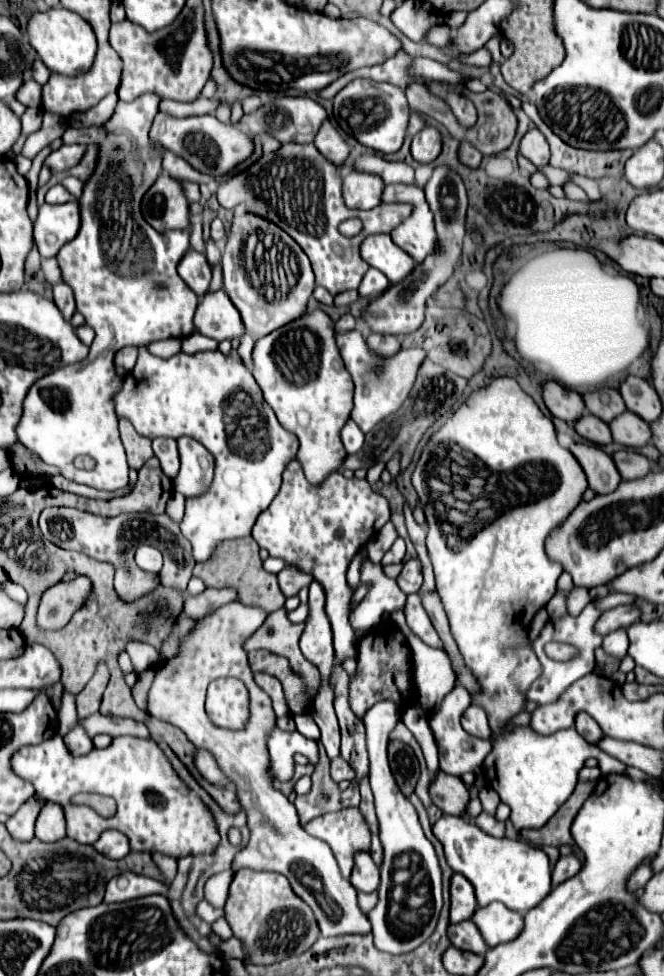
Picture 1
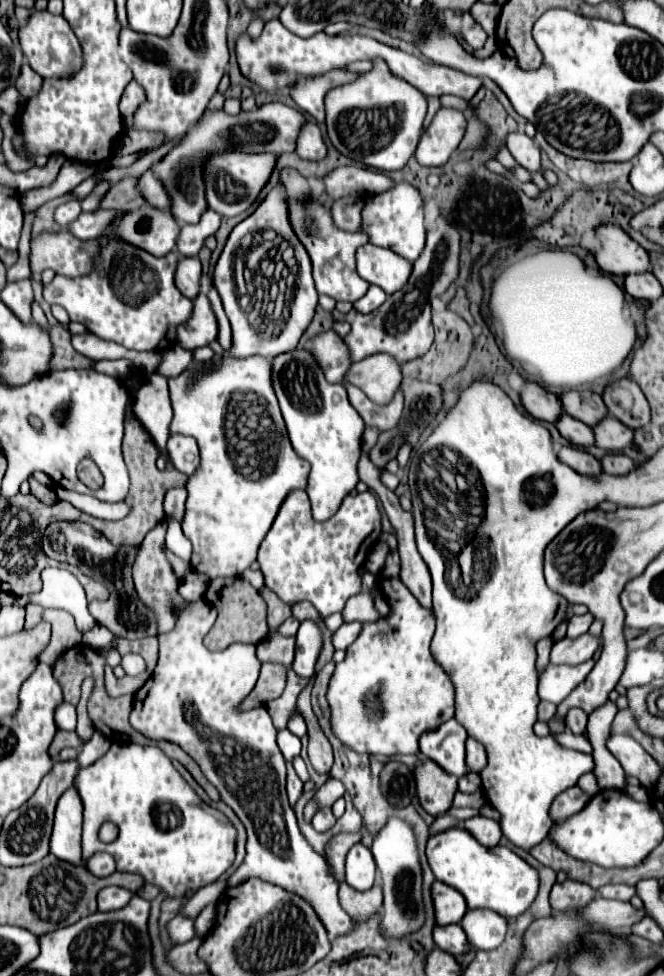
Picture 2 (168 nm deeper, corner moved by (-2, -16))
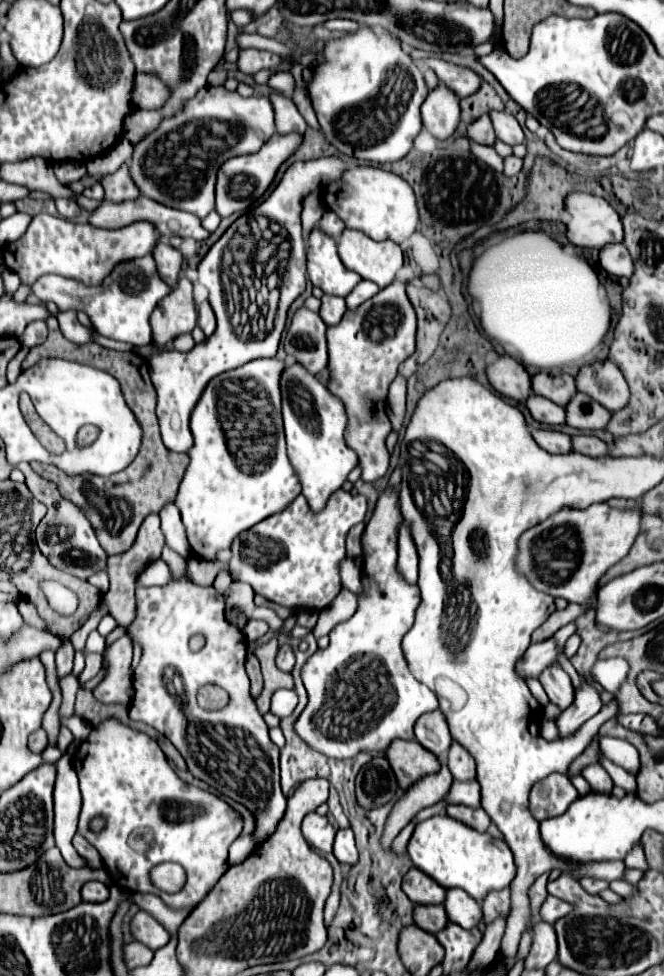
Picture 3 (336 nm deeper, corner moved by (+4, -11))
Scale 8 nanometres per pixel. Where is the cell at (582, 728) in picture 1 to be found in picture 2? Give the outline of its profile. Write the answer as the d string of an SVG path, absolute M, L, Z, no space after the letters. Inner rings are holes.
M569 708L567 712L567 726L575 732L575 734L583 734L587 728L587 714L579 708Z

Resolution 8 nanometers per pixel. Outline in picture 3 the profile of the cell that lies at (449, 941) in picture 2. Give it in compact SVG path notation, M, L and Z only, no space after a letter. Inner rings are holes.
M415 905L415 925L421 927L423 931L437 935L439 931L445 929L447 923L449 923L449 919L447 919L447 913L443 907L433 907L433 905L419 907L419 905Z

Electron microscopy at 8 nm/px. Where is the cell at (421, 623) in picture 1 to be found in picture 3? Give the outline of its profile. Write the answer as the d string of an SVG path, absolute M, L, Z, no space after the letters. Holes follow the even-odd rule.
M389 487L385 495L379 497L375 513L369 519L361 539L365 557L361 583L365 587L365 593L359 595L359 607L351 619L339 623L329 633L329 647L323 651L319 649L313 657L309 657L301 671L309 703L297 719L295 731L307 745L327 757L349 759L361 751L385 751L393 739L413 739L415 721L423 713L435 711L439 707L437 695L413 677L401 651L401 639L413 627L415 611L421 603L419 587L405 583L403 577L397 573L397 525L401 521L403 517L397 507L395 489Z

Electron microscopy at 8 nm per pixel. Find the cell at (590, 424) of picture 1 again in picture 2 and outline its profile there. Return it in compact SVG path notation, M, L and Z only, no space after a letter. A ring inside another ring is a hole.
M561 414L557 418L555 426L557 426L559 434L565 440L569 440L571 444L575 444L575 446L591 446L593 444L593 432L591 432L591 428L587 424L583 424L583 422L567 416L567 414Z

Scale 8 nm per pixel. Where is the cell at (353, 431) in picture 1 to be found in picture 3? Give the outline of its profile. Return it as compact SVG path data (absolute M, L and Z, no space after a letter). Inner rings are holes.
M405 523L399 525L399 561L397 561L397 571L403 575L403 579L411 585L417 583L417 565L419 565L419 557L417 557L417 549L415 543L409 535L409 527Z

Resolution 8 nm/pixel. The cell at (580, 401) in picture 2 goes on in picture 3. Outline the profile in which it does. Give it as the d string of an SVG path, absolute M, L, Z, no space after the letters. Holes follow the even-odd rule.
M537 373L531 379L533 379L533 393L535 395L541 395L561 407L565 407L569 403L569 399L573 399L573 395L577 395L575 377L571 377L567 373L559 373L559 375Z

